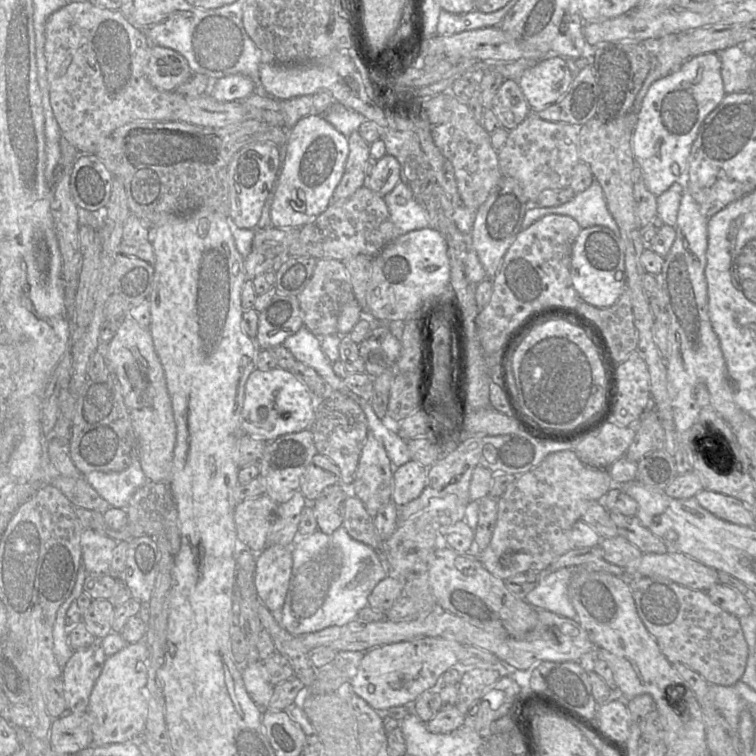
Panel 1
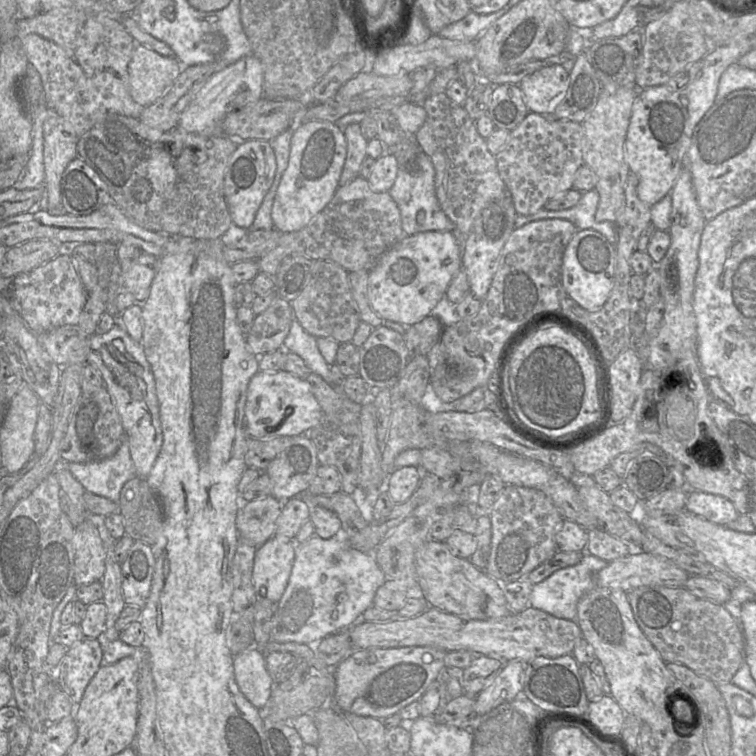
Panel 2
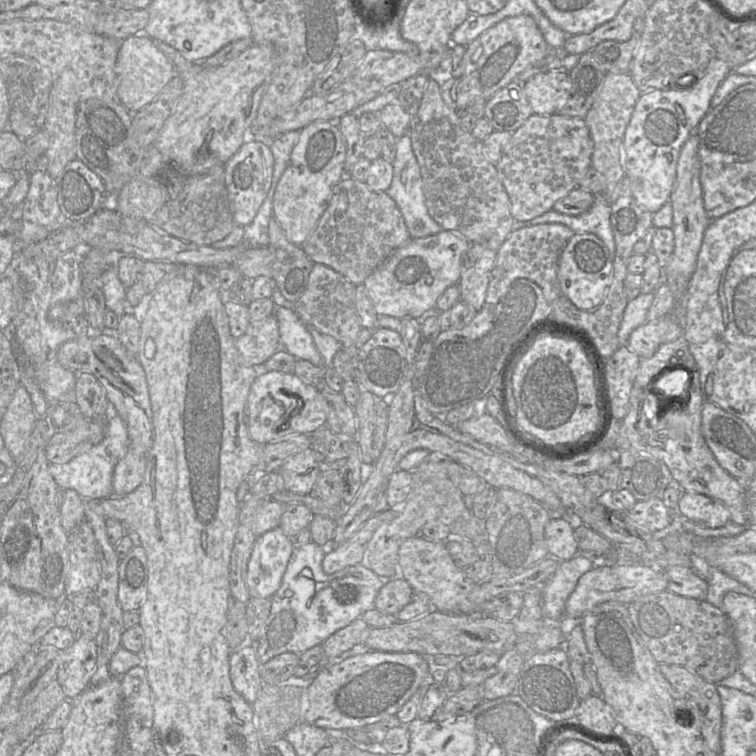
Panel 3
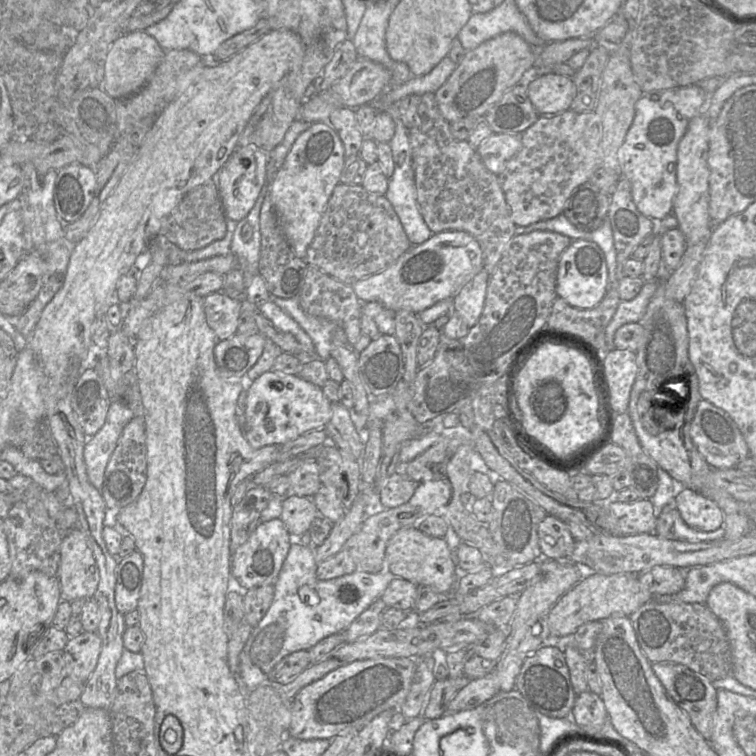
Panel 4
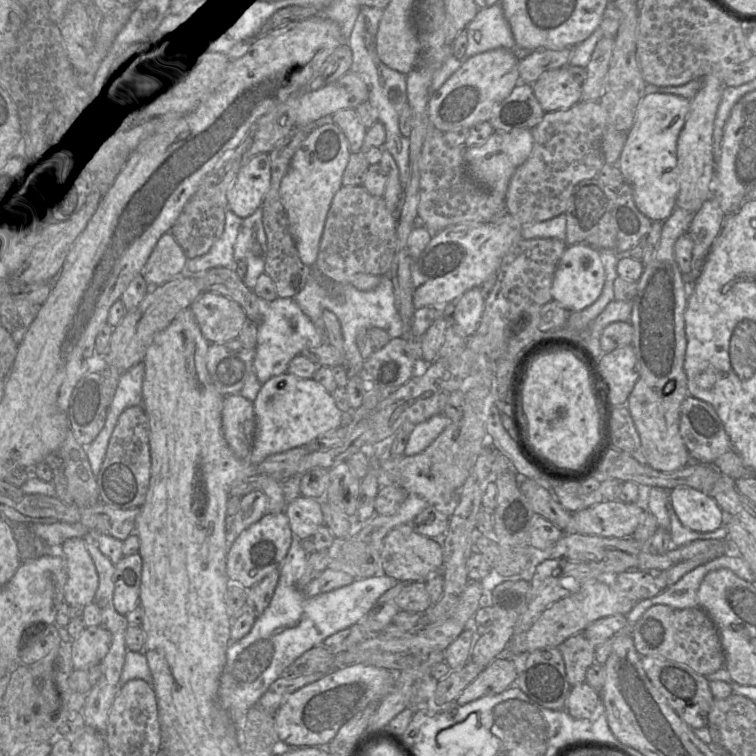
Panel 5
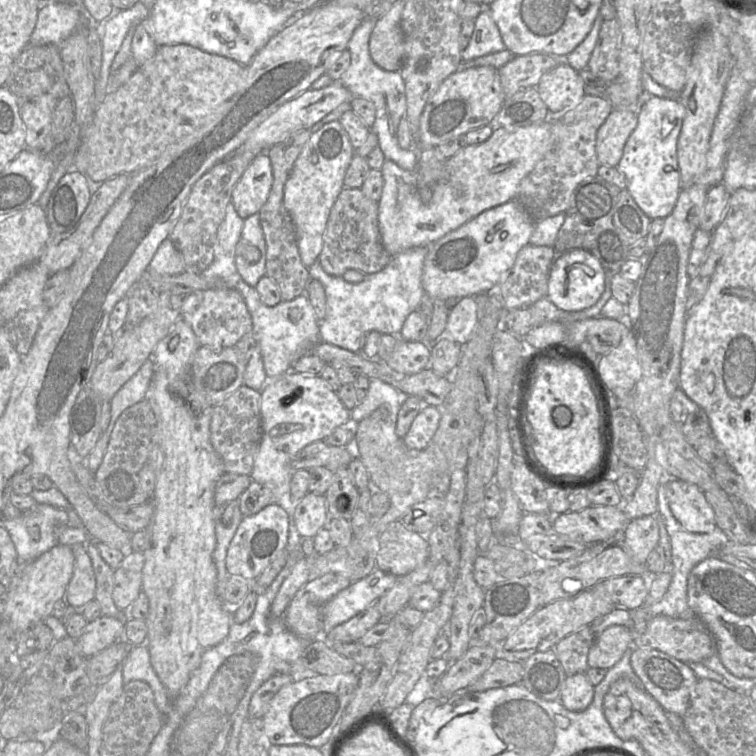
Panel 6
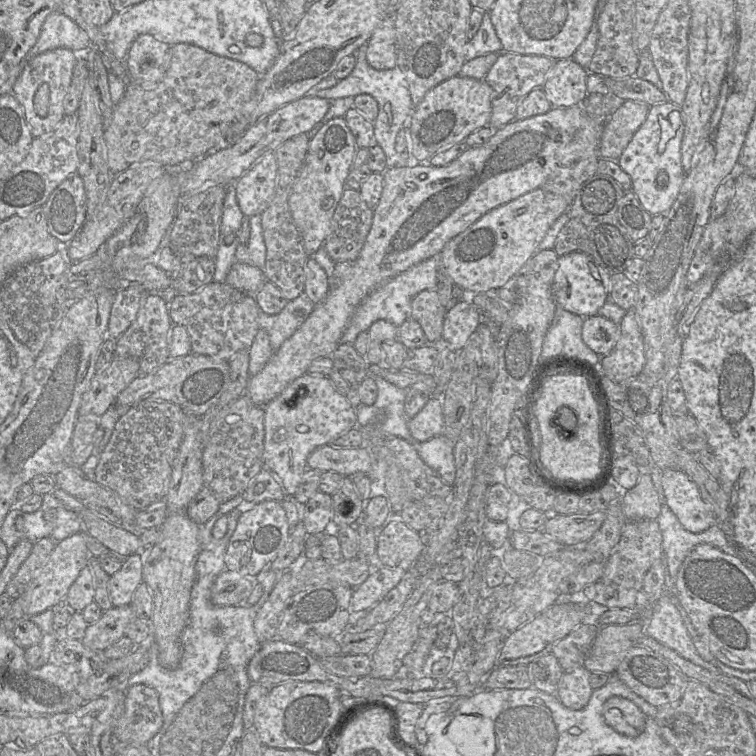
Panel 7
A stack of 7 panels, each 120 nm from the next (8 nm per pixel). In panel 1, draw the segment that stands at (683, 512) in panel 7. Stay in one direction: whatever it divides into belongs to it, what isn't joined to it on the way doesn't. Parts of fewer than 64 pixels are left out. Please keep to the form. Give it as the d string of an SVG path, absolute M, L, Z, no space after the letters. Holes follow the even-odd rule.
M702 489L694 498L719 519L741 526L754 526L755 512L734 497Z

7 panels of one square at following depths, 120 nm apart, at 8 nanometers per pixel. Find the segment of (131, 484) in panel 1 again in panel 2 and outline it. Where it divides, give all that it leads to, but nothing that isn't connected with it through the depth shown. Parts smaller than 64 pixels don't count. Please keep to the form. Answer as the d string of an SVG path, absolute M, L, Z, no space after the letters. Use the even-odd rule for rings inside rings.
M127 440L123 441L116 453L109 458L86 463L61 462L60 467L68 469L82 484L85 491L108 498L115 503L118 503L119 501L120 492L124 484L138 476L131 459Z

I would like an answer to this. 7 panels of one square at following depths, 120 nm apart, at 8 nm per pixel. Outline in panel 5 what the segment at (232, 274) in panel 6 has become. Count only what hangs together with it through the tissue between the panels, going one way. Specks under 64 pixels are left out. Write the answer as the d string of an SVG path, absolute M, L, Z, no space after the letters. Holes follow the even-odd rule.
M227 209L225 211L224 231L220 238L206 254L193 259L187 259L185 270L190 273L203 273L213 268L227 268L235 271L237 269L237 262L233 257L234 244L242 221L243 219Z

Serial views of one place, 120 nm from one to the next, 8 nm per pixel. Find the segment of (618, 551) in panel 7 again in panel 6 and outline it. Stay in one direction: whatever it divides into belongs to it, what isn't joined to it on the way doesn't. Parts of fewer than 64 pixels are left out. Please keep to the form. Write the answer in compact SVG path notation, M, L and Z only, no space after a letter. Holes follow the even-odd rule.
M647 515L627 522L624 527L624 542L635 562L646 564L649 554L659 545L659 535L656 515Z

